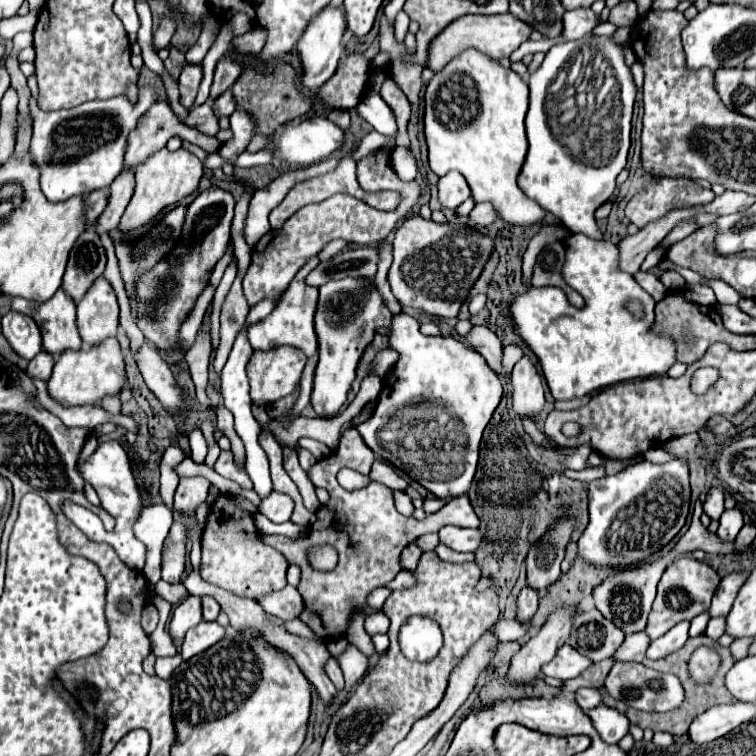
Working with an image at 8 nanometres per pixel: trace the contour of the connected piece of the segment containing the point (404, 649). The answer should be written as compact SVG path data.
M413 615L399 629L401 653L411 661L429 661L443 645L441 629L431 617Z

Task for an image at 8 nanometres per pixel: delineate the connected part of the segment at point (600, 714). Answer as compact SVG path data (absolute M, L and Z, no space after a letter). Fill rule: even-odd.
M599 705L589 711L589 717L605 743L619 743L629 733L629 721L617 709Z

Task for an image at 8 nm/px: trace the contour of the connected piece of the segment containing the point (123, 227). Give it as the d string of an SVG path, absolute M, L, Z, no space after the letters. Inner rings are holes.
M183 147L173 153L161 149L159 153L151 155L143 165L135 167L135 191L121 217L119 231L133 231L151 225L163 213L163 209L177 205L183 197L191 195L199 187L201 175L203 175L203 163Z

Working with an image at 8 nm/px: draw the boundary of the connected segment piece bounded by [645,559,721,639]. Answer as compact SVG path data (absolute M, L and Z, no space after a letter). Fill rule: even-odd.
M697 559L673 561L665 569L665 573L657 585L657 597L655 597L655 603L651 607L645 633L651 639L657 639L663 633L667 633L671 627L675 627L679 621L685 621L685 619L691 621L699 613L707 611L707 605L711 603L711 597L719 585L719 581L721 581L721 577L703 561L697 561Z

